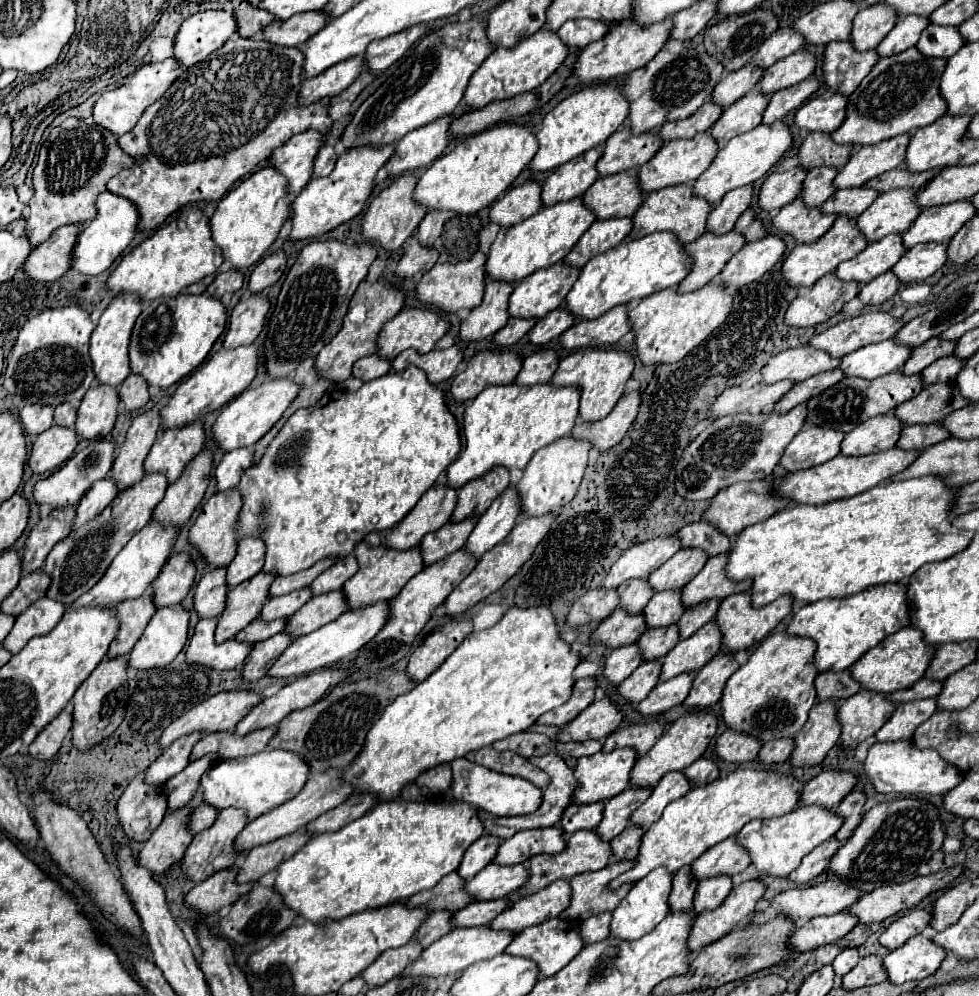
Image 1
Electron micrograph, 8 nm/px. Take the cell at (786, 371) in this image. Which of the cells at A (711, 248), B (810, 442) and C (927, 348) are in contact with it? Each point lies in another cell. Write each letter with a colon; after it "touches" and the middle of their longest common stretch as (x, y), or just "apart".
A: apart
B: apart
C: apart

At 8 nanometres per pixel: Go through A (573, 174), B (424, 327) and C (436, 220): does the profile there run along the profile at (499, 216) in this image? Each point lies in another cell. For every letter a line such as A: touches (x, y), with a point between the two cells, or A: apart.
A: touches (540, 196)
B: apart
C: apart

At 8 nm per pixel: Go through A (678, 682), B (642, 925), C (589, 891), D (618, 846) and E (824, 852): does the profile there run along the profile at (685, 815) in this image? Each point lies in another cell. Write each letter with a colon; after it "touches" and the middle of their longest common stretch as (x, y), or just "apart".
A: apart
B: touches (651, 871)
C: touches (618, 876)
D: touches (639, 845)
E: apart

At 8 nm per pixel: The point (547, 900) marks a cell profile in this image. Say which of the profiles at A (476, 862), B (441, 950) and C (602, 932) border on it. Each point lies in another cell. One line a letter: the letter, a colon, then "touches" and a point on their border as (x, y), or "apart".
A: apart
B: touches (500, 930)
C: apart

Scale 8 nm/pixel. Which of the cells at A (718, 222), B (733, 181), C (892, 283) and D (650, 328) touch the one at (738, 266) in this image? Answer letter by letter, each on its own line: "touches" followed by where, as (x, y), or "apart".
A: apart
B: apart
C: apart
D: touches (722, 286)

